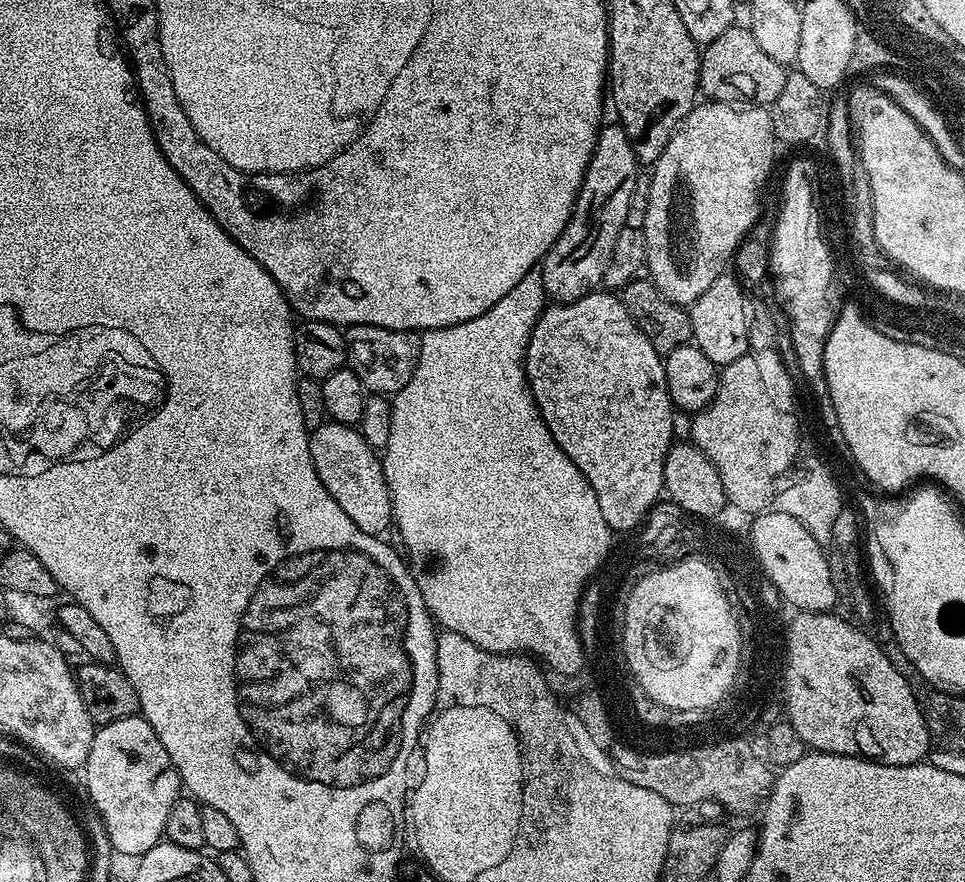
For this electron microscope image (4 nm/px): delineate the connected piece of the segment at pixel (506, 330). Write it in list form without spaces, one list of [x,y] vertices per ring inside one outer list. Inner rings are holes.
[[[533,270],[526,274],[526,278],[522,278],[522,282],[518,282],[518,286],[514,286],[514,290],[510,290],[510,294],[506,294],[506,298],[494,302],[494,306],[490,306],[486,314],[478,314],[478,318],[470,322],[427,329],[420,336],[418,366],[414,366],[410,382],[406,382],[406,386],[402,386],[402,390],[391,397],[390,442],[382,450],[382,463],[386,486],[392,499],[394,528],[395,531],[400,531],[400,540],[408,547],[406,556],[410,561],[412,577],[416,579],[418,590],[433,621],[441,629],[462,634],[462,638],[474,642],[474,646],[485,648],[487,652],[513,654],[535,650],[547,660],[553,660],[556,668],[570,670],[576,652],[572,637],[574,598],[580,592],[580,580],[588,577],[590,566],[594,566],[596,559],[604,554],[606,544],[611,541],[604,528],[606,518],[602,518],[602,510],[598,507],[598,498],[594,498],[590,482],[586,482],[582,470],[578,470],[578,466],[570,462],[558,442],[554,442],[528,385],[524,355],[528,349],[532,327],[538,322],[545,307],[543,276],[539,270]]]

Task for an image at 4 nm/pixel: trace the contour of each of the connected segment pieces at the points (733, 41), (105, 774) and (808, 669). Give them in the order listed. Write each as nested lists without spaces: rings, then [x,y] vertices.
[[[733,26],[714,38],[703,49],[700,57],[700,92],[709,101],[721,100],[727,104],[747,102],[770,106],[782,94],[782,86],[786,86],[788,72],[785,65],[778,63],[758,46],[748,26]]]
[[[137,714],[118,722],[99,725],[92,733],[90,754],[83,766],[82,775],[86,796],[104,823],[113,853],[120,855],[121,852],[124,856],[139,858],[164,840],[166,817],[170,814],[170,806],[181,799],[182,785],[180,775],[170,762],[170,754],[166,754],[162,742],[158,742],[158,734],[154,734],[150,722],[146,722],[143,716]]]
[[[811,617],[796,621],[792,630],[791,651],[789,653],[788,704],[791,705],[795,720],[791,731],[798,739],[809,744],[809,749],[817,752],[867,752],[871,756],[892,763],[919,764],[933,747],[934,739],[928,732],[922,710],[908,688],[893,671],[884,656],[876,651],[859,632],[853,631],[832,617]]]

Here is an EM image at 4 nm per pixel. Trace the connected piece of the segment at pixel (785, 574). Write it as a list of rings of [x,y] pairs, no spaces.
[[[765,510],[755,517],[750,529],[750,536],[756,539],[760,561],[771,572],[773,580],[783,589],[784,595],[796,604],[811,609],[823,609],[837,605],[834,586],[831,583],[829,557],[825,549],[798,522],[798,518],[790,518],[790,514],[779,510]]]

